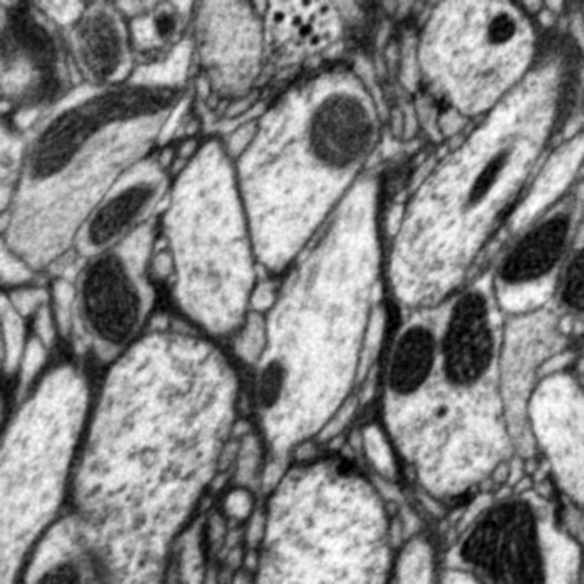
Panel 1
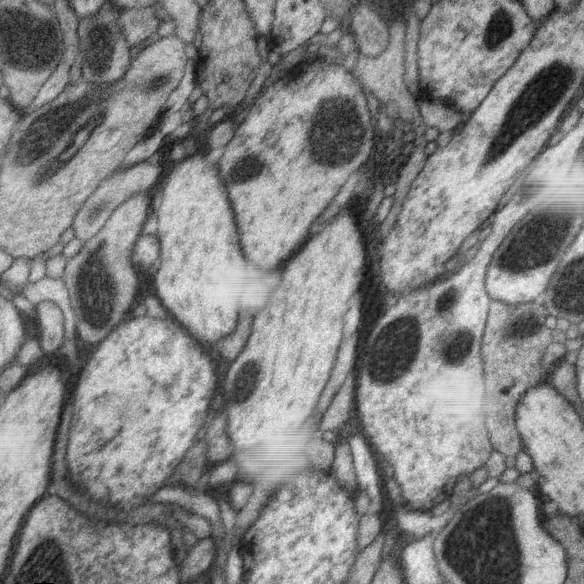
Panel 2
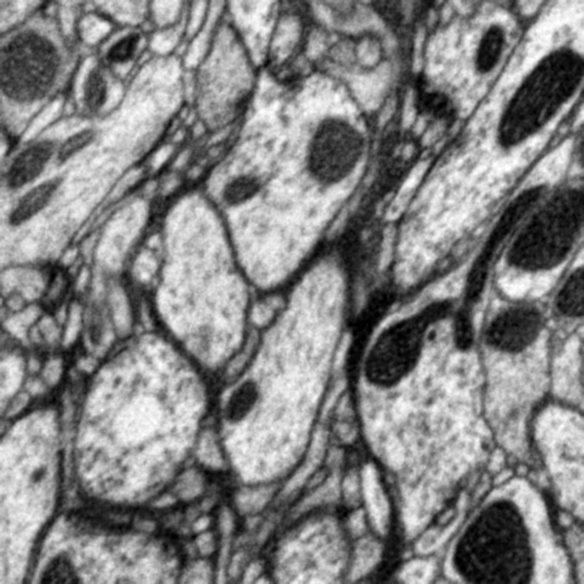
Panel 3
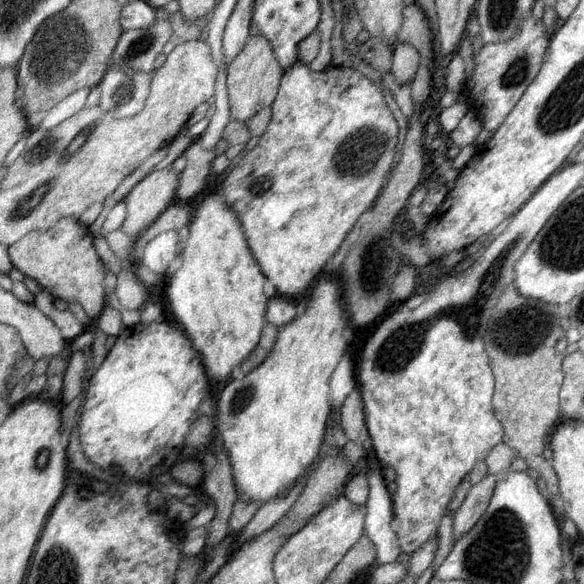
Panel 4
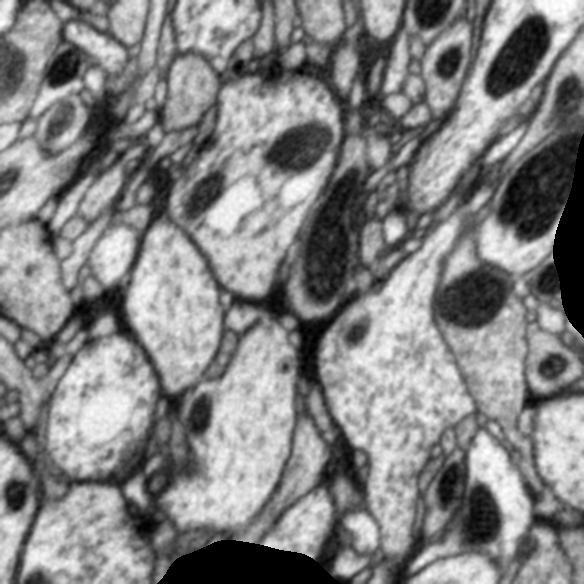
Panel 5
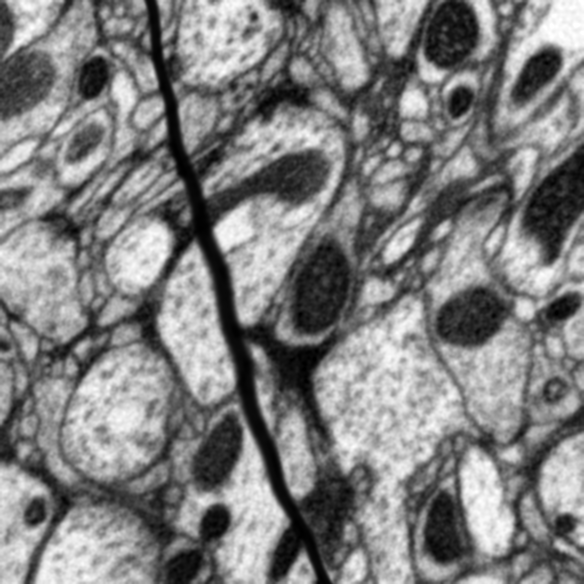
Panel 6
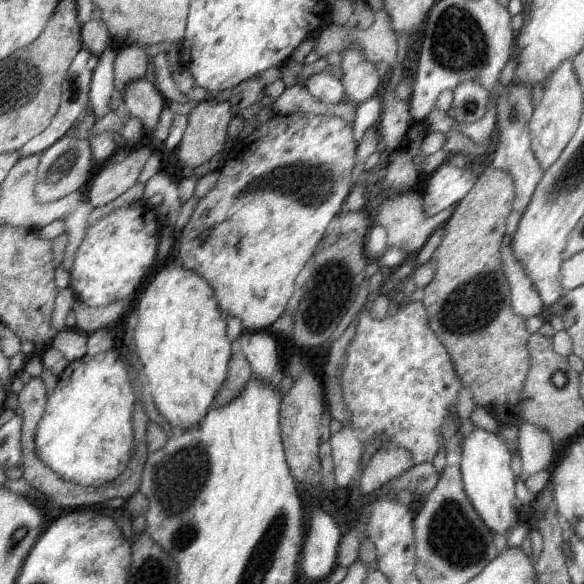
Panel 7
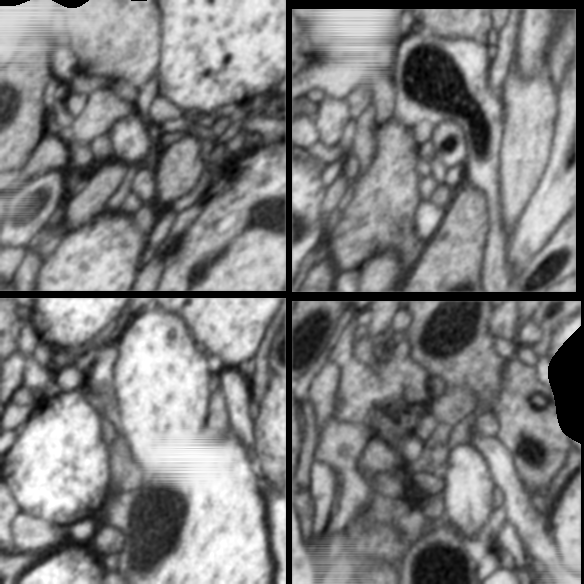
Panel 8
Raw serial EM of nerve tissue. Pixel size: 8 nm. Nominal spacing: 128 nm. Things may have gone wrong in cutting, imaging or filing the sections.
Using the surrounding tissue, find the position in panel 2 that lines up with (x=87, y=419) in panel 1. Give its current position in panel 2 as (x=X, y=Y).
(x=76, y=402)

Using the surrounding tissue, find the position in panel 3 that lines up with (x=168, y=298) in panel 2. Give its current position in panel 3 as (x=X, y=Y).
(x=176, y=312)

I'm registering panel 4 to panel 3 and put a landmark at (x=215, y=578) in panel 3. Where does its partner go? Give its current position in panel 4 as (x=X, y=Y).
(x=221, y=564)

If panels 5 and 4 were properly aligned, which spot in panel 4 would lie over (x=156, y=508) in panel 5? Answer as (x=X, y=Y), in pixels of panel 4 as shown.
(x=175, y=503)

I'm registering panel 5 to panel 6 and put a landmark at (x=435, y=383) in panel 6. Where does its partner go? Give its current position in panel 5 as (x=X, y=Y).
(x=430, y=359)

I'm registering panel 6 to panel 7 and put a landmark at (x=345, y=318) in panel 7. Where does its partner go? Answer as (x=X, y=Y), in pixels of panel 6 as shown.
(x=332, y=322)

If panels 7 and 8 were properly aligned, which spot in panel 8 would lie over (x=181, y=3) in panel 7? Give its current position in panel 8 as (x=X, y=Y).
(x=160, y=26)

